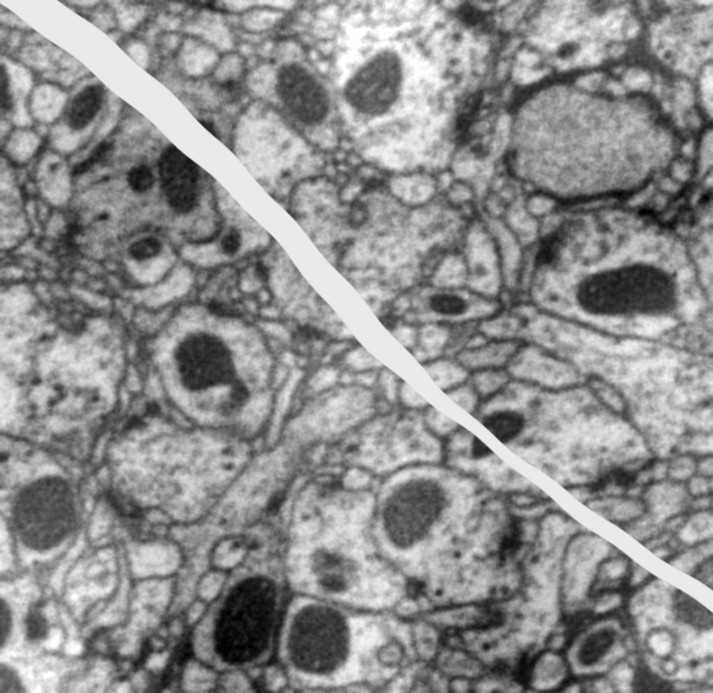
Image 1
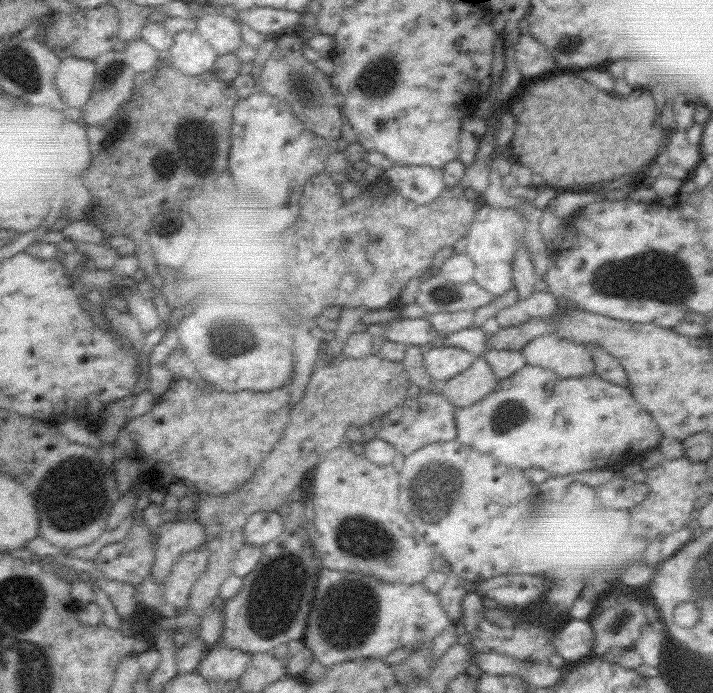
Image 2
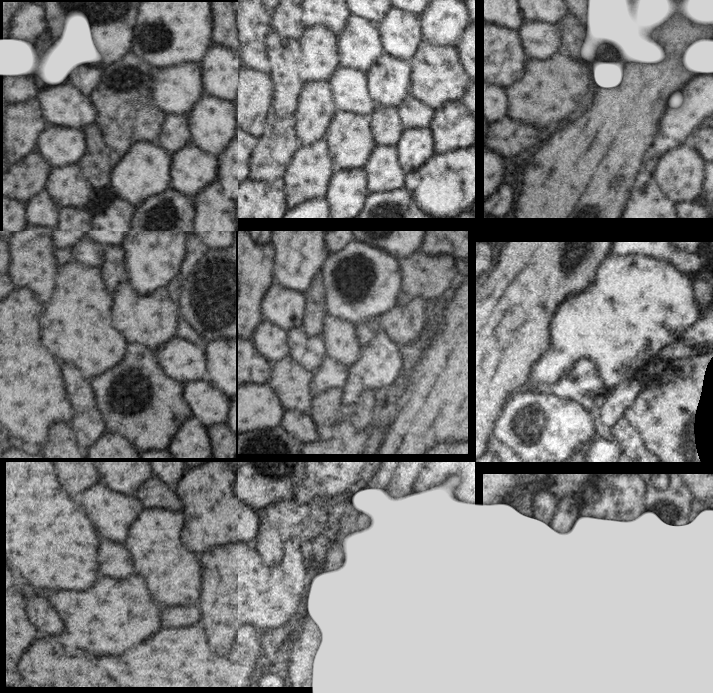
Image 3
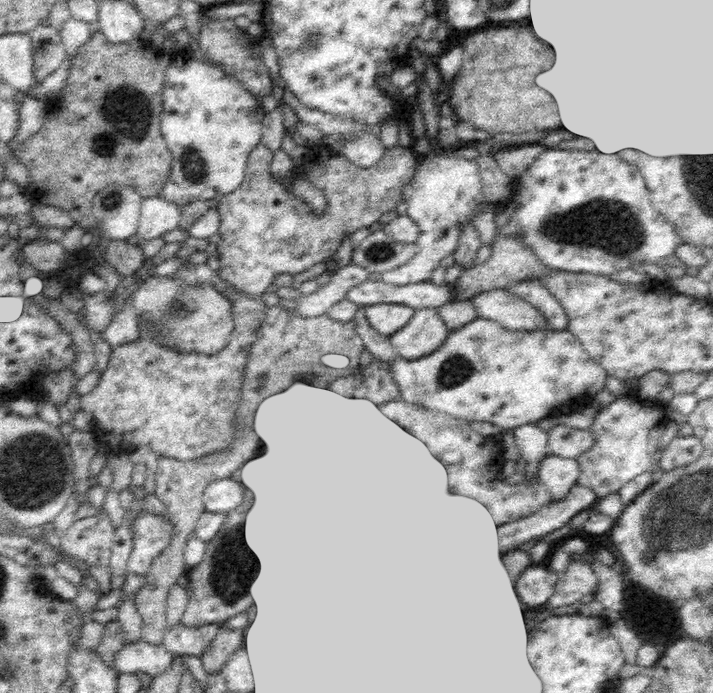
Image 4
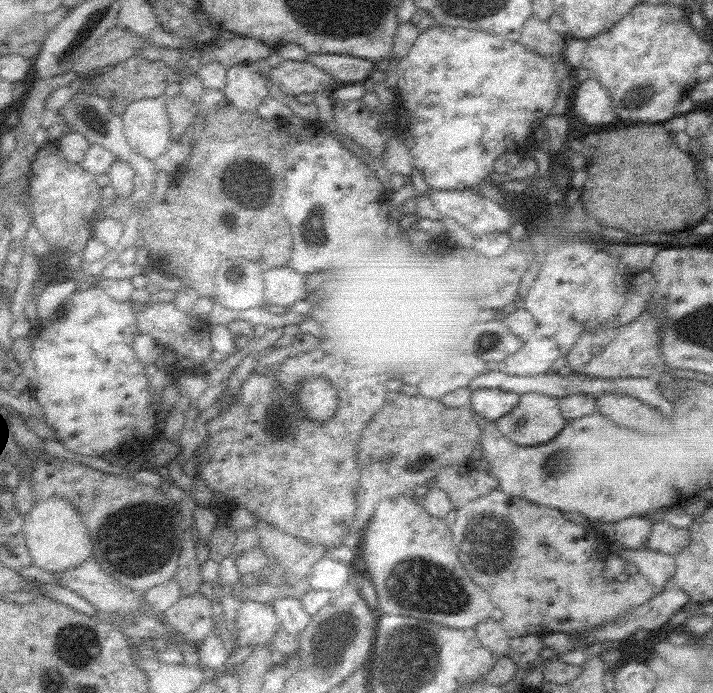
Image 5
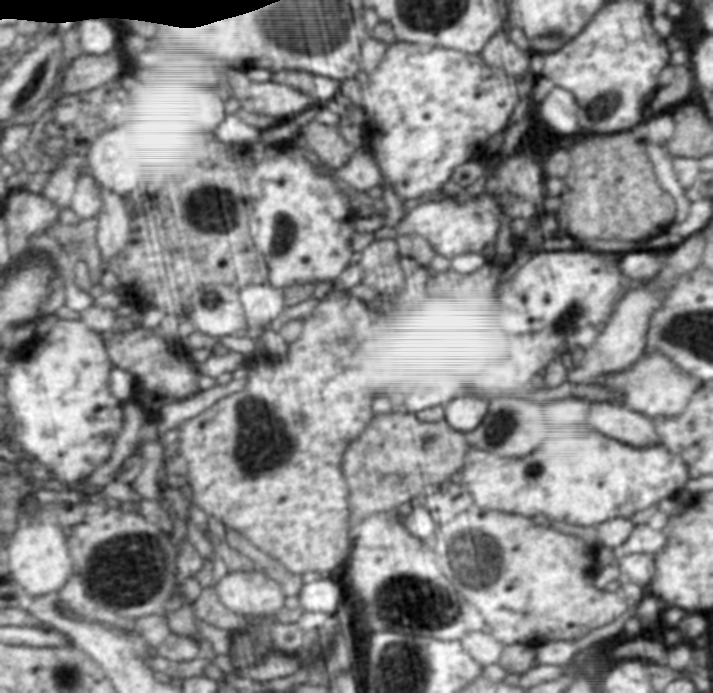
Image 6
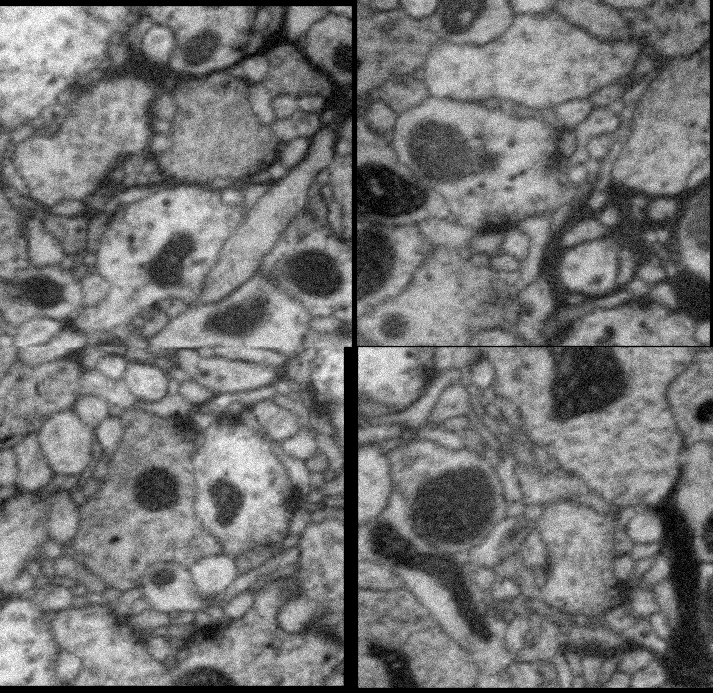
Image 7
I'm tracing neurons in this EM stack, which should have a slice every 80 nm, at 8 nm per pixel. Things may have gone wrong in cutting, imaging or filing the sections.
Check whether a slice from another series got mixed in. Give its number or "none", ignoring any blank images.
3

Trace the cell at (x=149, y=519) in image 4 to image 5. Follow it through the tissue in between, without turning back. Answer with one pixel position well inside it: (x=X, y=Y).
(x=256, y=624)

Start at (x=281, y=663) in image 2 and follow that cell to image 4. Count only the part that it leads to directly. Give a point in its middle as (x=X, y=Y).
(x=227, y=641)

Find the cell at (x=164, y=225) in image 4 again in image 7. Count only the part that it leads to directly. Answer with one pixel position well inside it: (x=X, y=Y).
(x=211, y=575)

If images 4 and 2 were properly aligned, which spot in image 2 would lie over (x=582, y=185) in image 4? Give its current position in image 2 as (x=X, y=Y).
(x=642, y=239)

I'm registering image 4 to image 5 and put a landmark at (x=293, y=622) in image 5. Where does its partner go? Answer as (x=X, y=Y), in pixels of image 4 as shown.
(x=195, y=547)

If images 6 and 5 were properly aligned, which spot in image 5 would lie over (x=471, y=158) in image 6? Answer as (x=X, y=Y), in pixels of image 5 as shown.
(x=506, y=147)

